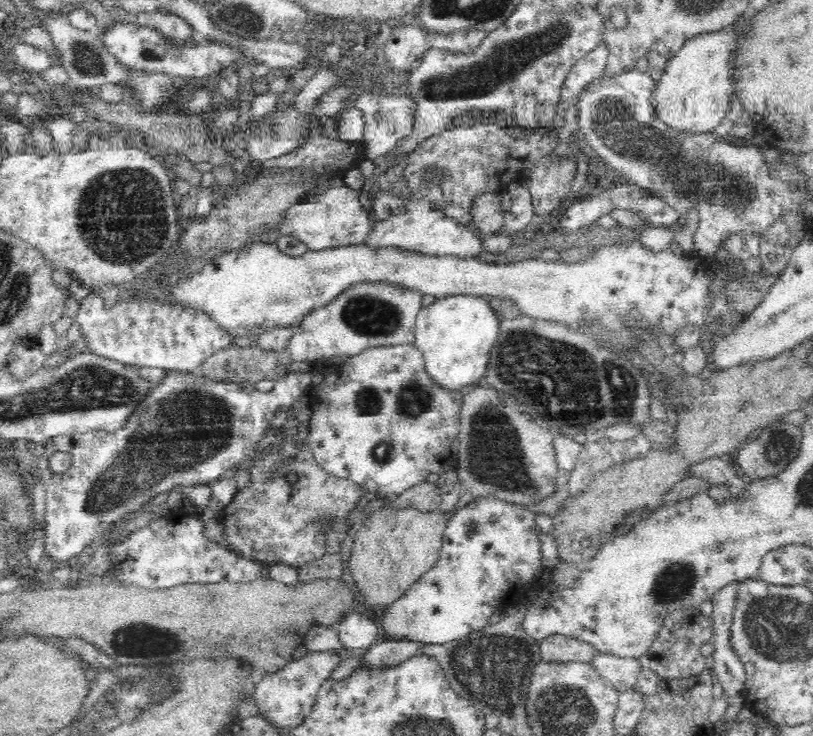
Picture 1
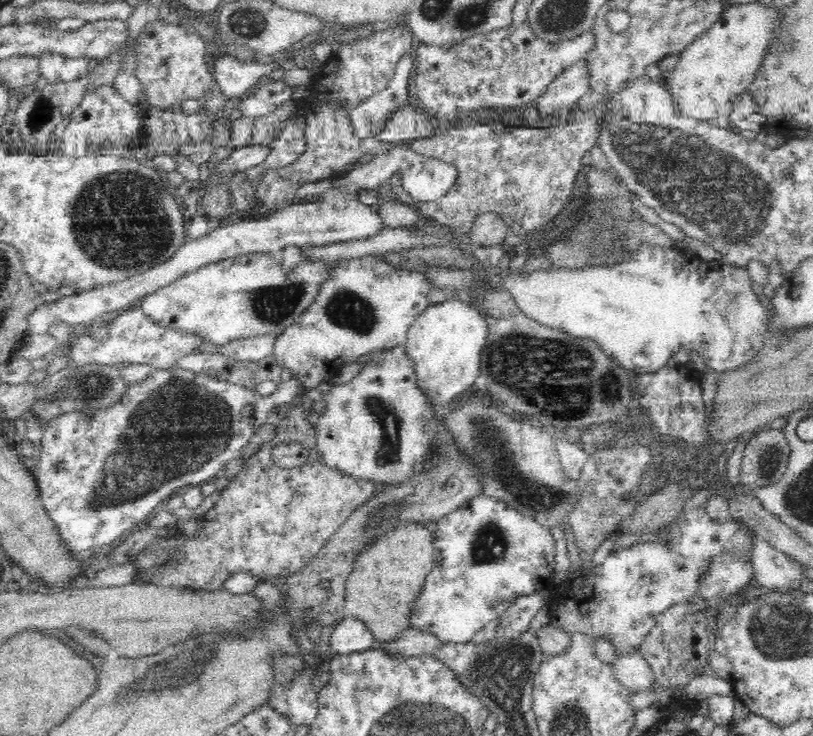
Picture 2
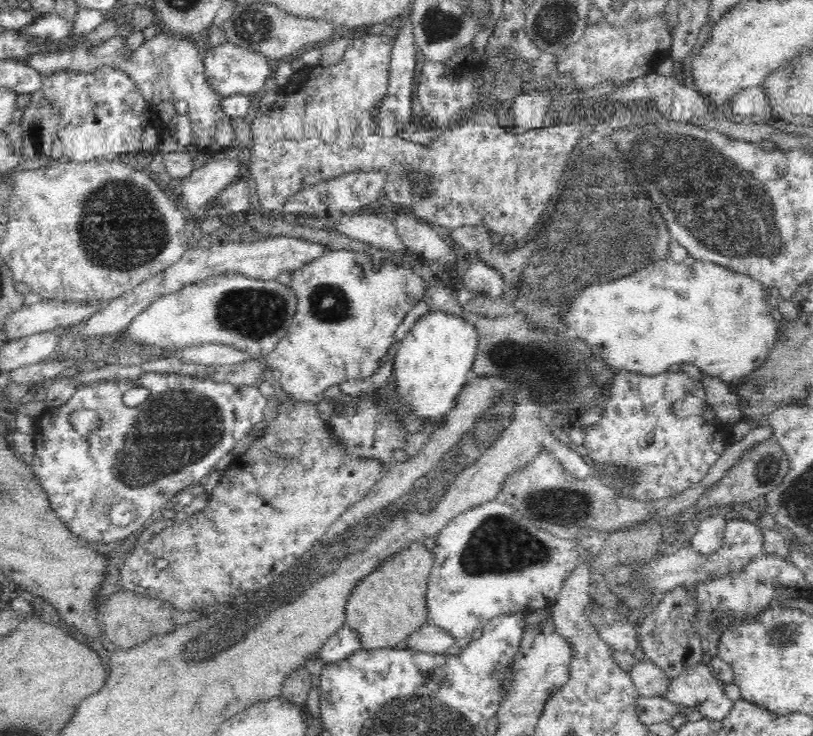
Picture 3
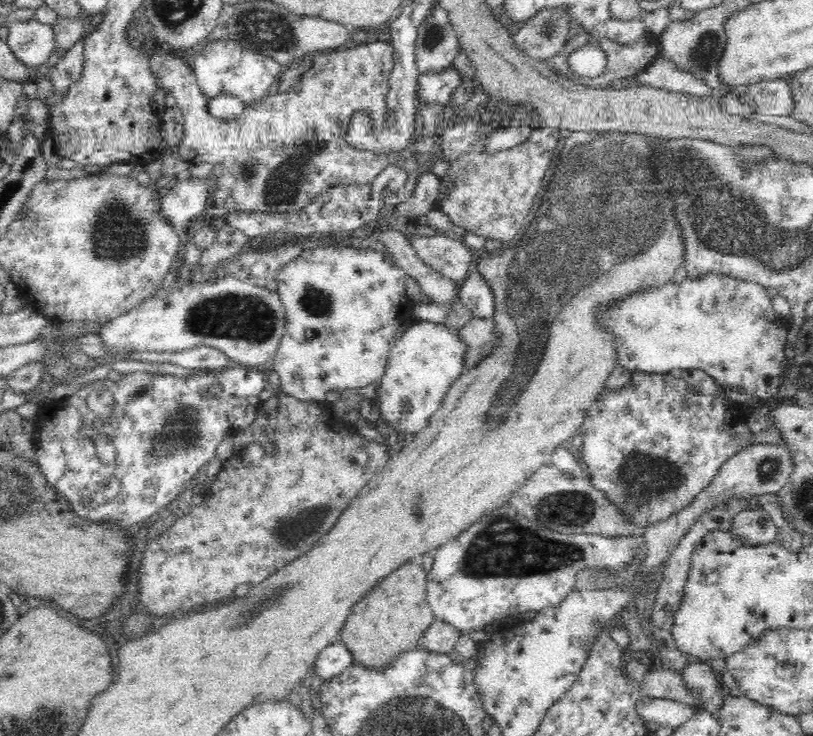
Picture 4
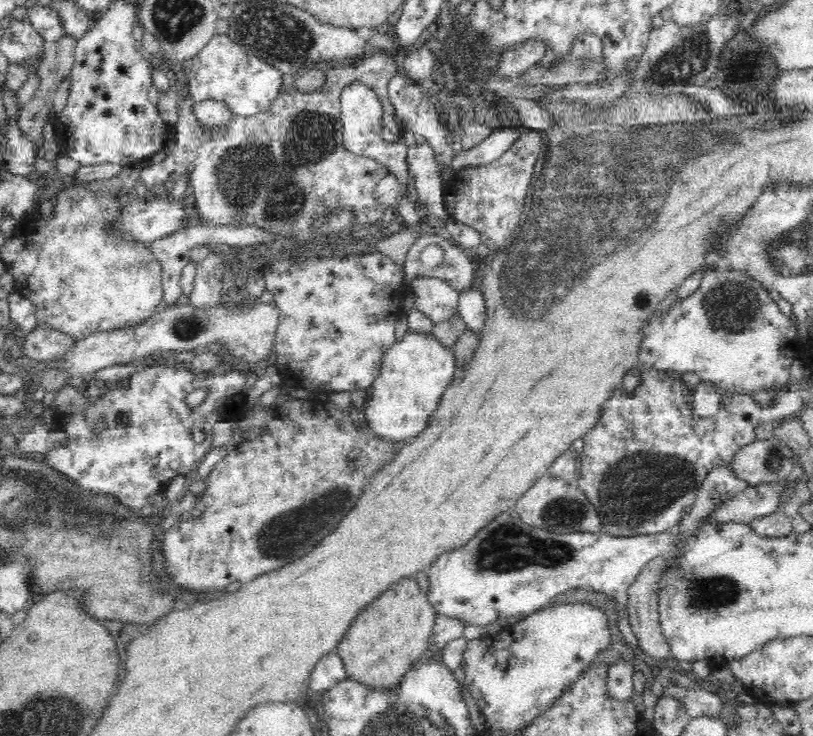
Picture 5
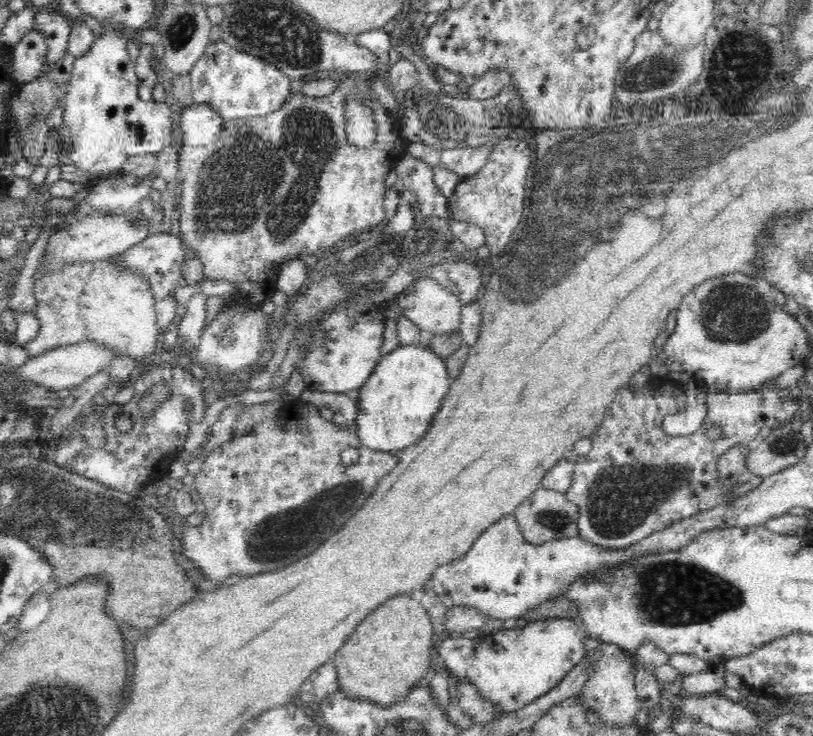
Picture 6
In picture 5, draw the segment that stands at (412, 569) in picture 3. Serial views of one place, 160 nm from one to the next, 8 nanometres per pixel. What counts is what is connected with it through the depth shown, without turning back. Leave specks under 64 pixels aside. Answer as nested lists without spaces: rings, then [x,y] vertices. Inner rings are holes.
[[[414,576],[398,580],[374,602],[370,602],[342,636],[336,651],[346,663],[347,676],[378,689],[397,685],[409,666],[420,659],[427,648],[431,648],[429,638],[436,617],[427,592],[422,590]]]

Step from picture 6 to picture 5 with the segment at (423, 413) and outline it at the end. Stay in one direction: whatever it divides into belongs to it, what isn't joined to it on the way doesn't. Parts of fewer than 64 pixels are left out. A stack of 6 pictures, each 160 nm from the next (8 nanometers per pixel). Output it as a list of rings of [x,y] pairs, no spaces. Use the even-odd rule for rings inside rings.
[[[407,331],[383,356],[382,368],[366,392],[365,428],[383,440],[406,444],[410,436],[426,430],[447,386],[458,376],[456,355],[432,332]]]

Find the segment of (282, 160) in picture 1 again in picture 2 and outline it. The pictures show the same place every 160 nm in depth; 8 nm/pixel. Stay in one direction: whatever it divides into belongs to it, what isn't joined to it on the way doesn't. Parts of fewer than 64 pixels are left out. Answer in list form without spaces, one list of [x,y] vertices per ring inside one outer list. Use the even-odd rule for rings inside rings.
[[[392,24],[388,32],[376,32],[362,40],[350,40],[349,42],[339,46],[338,51],[334,52],[326,63],[322,66],[320,72],[316,72],[309,88],[315,99],[304,99],[296,101],[296,113],[304,115],[306,119],[306,152],[290,166],[267,170],[255,181],[255,191],[257,202],[263,204],[266,212],[284,208],[286,205],[292,204],[298,188],[306,183],[314,183],[324,179],[332,179],[346,175],[351,167],[370,162],[376,158],[377,154],[389,151],[394,144],[385,144],[375,137],[366,139],[358,138],[349,119],[349,110],[357,104],[363,103],[370,96],[378,95],[390,87],[393,82],[398,60],[404,54],[412,54],[412,42],[414,36],[412,30],[400,24]]]

